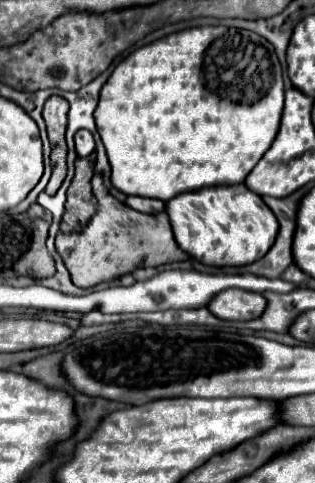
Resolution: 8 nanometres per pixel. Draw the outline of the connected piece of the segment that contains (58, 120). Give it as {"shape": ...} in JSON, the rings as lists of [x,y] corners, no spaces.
{"shape":[[[51,96],[45,102],[43,108],[43,118],[47,124],[47,134],[49,134],[49,142],[51,142],[51,162],[53,162],[53,174],[51,180],[45,188],[47,194],[55,194],[67,174],[67,166],[65,166],[65,154],[67,154],[67,144],[65,144],[65,130],[67,130],[67,112],[69,112],[69,104],[65,98],[61,96]]]}

